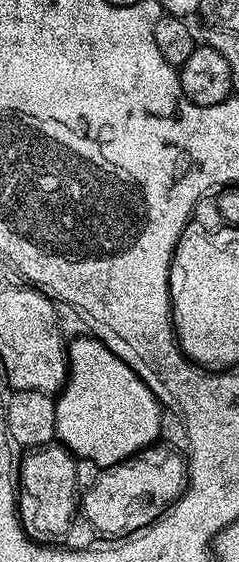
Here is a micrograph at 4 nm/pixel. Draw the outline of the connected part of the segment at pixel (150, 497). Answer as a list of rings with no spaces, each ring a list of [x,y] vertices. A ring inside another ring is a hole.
[[[162,442],[143,448],[118,464],[101,469],[90,489],[80,496],[80,512],[98,532],[110,538],[125,538],[153,524],[181,498],[188,483],[188,464],[178,452],[165,448]]]

